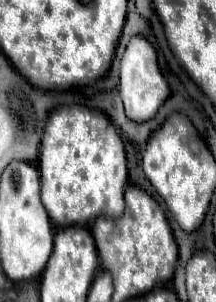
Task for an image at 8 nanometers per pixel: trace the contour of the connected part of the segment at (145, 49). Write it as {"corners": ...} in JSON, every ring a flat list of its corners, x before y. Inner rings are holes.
{"corners":[[140,35,132,37,128,47,126,47,126,51,124,51,124,57,122,57,122,63,120,63,120,85,118,85,118,91,120,91,122,103,124,103,126,117,136,121,136,123,150,121,158,113,160,105,166,101,166,97,170,93,168,83,166,83,166,79,162,77,162,73,158,69,154,47]]}

